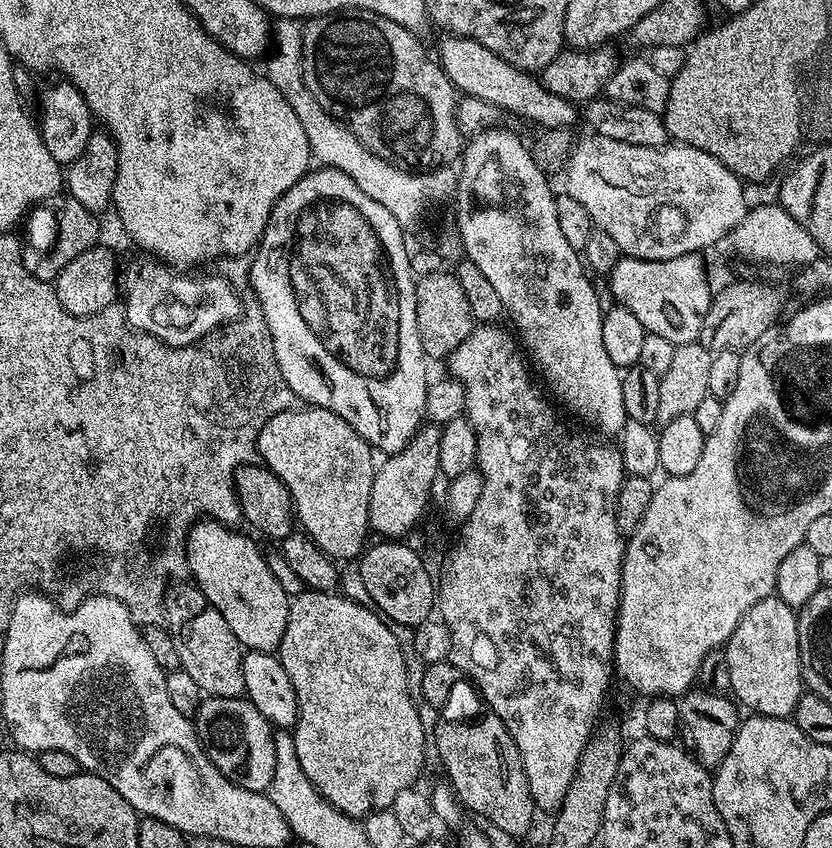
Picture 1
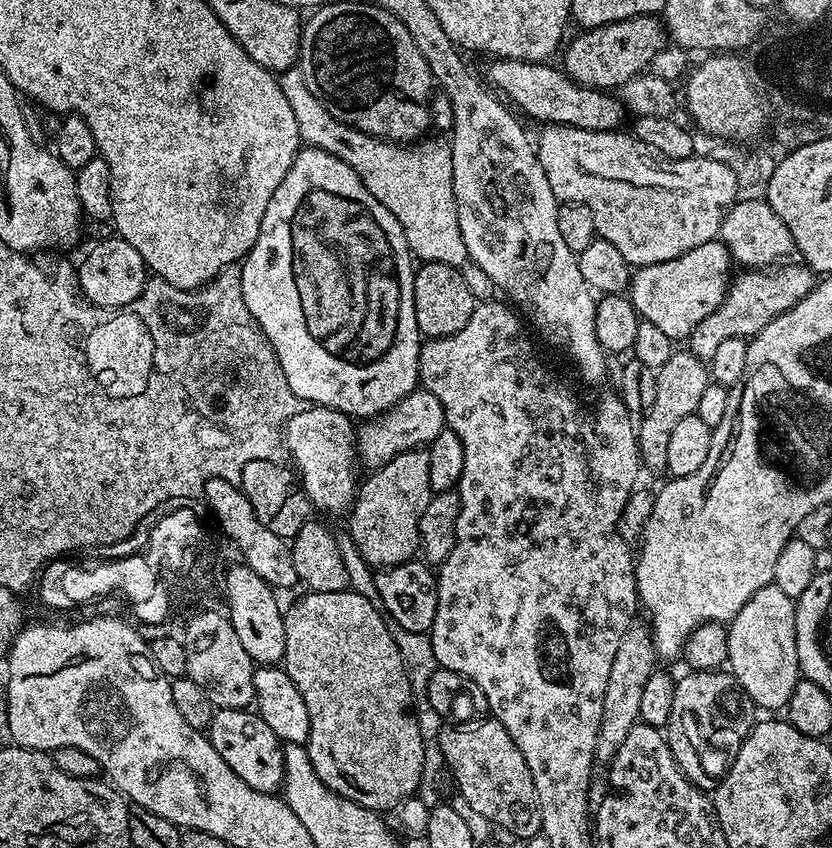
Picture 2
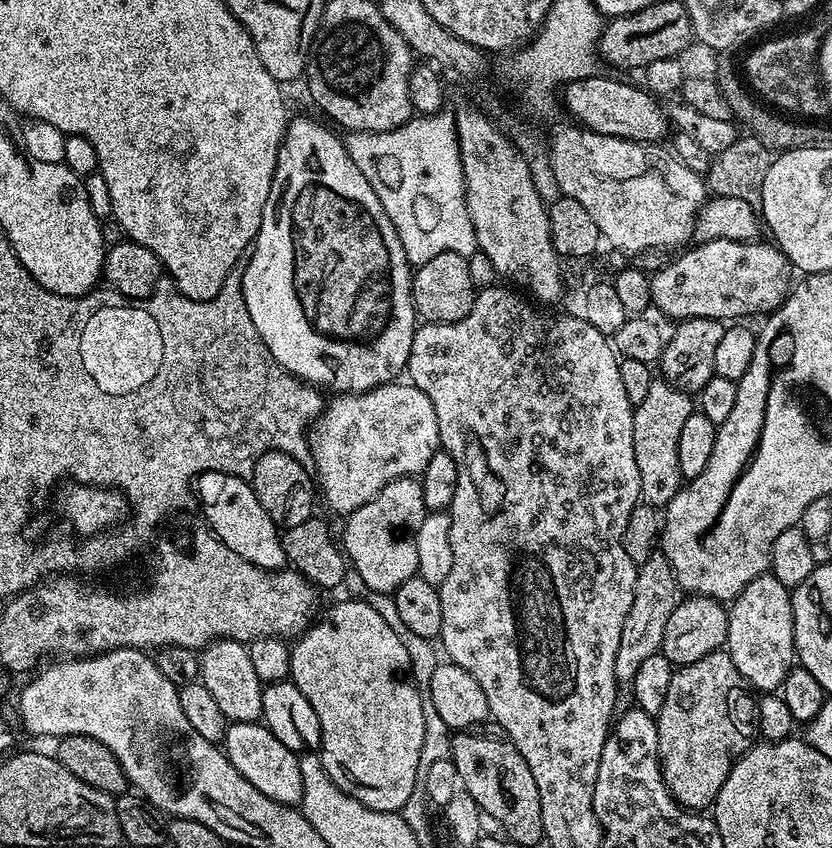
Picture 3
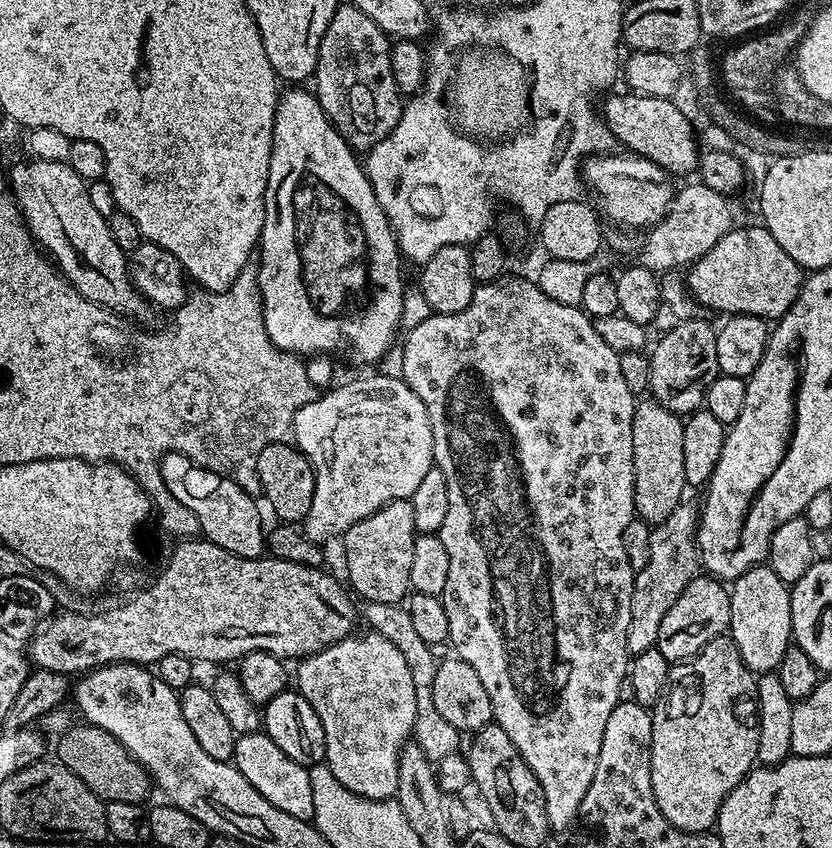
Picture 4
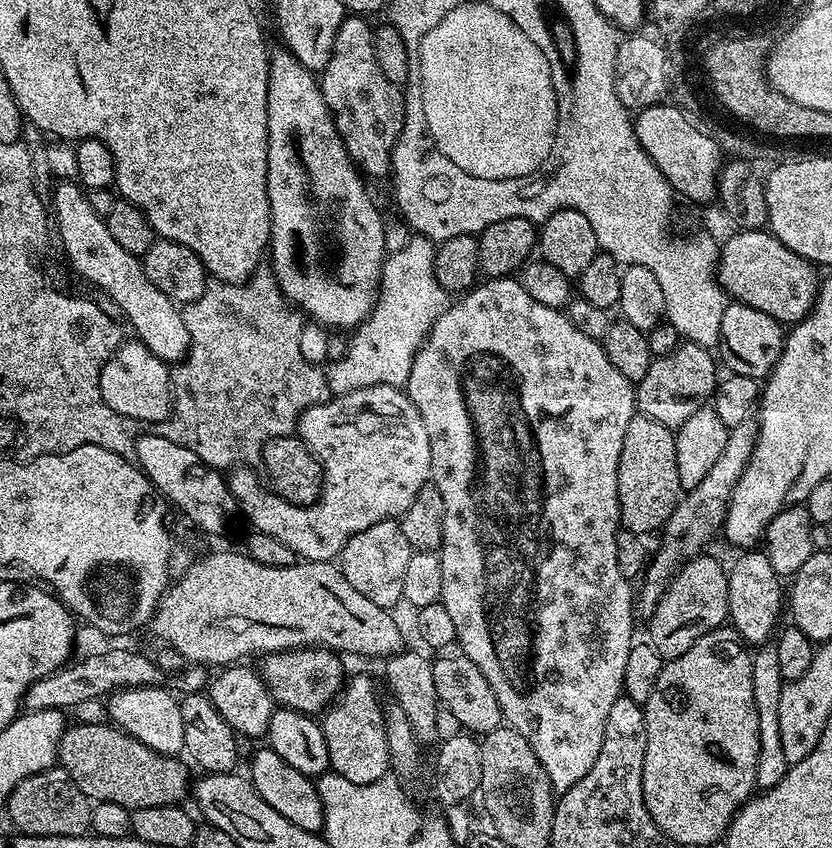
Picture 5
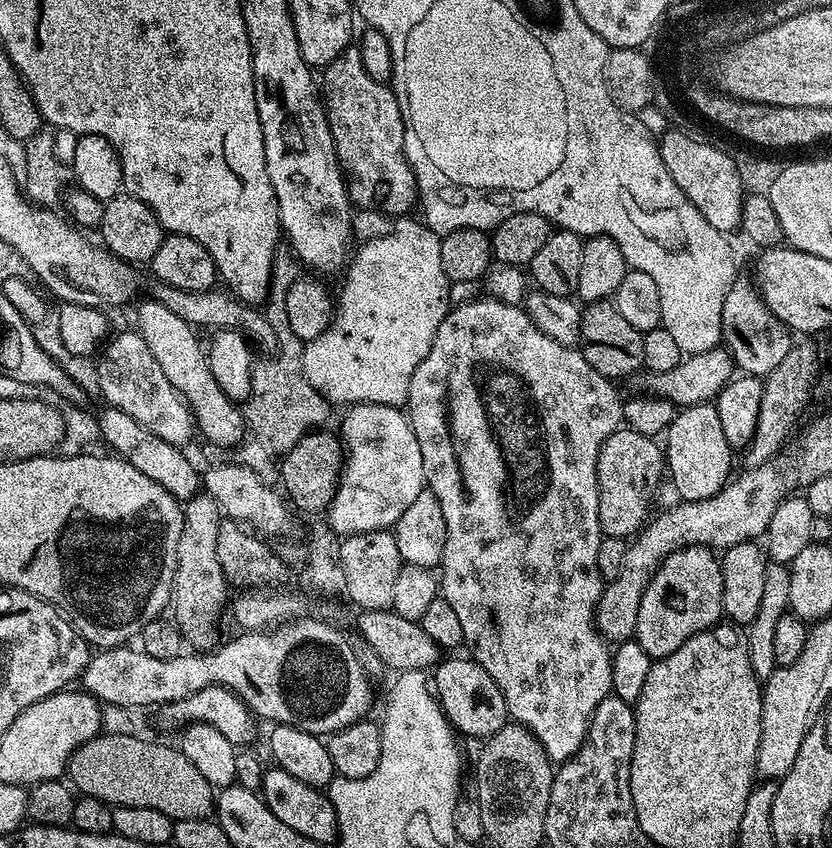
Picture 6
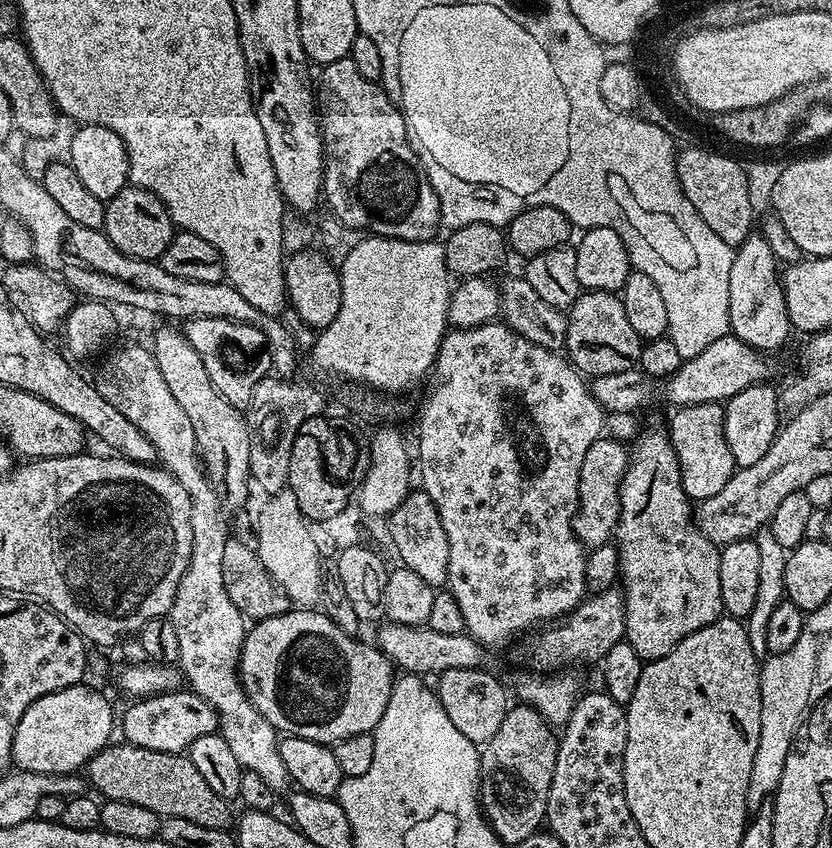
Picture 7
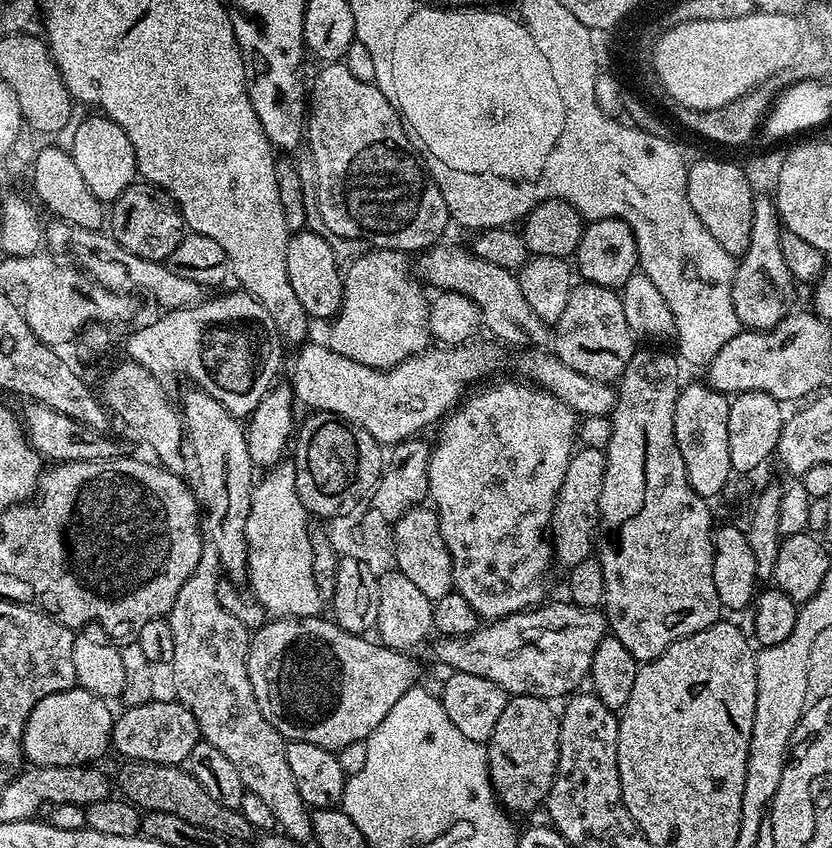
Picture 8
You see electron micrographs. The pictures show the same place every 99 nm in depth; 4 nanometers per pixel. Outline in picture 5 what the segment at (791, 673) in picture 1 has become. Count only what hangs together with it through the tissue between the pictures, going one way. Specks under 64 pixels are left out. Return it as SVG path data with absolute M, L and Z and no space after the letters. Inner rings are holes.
M744 550L733 562L728 574L728 620L741 640L748 646L767 644L777 631L780 603L785 603L786 592L780 589L782 577L770 566L770 558L762 550Z

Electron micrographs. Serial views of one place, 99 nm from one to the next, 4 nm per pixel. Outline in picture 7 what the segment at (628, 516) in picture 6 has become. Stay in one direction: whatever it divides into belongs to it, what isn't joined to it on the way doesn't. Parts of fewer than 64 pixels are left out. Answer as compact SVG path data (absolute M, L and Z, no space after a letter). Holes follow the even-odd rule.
M601 438L586 450L580 471L580 503L572 520L574 533L585 549L591 550L613 539L620 517L620 483L628 469L629 449L619 440Z

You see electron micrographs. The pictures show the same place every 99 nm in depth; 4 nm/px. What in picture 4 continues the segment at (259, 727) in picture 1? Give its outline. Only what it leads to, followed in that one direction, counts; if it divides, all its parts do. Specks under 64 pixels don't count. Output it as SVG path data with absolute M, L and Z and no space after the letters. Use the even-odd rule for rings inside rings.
M263 730L237 735L232 760L242 778L246 778L270 806L278 806L278 810L286 810L286 814L294 814L299 820L312 820L314 794L310 791L308 768L288 757Z

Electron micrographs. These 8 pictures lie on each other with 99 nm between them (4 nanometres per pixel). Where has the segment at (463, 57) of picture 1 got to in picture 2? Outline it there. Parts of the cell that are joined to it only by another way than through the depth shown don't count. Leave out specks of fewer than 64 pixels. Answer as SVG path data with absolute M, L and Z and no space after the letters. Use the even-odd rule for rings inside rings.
M499 58L488 61L487 79L503 99L515 105L521 113L524 111L526 115L540 120L541 125L565 124L590 131L613 131L621 127L620 119L626 116L625 107L611 91L584 88L559 67L551 68L551 63L525 63L522 59Z

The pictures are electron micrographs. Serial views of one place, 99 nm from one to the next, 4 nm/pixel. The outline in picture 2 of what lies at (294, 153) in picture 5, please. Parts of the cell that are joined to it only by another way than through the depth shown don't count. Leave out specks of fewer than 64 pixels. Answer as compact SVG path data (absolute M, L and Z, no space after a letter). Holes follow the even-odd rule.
M301 147L290 170L286 170L286 178L278 182L278 190L274 190L274 198L270 198L266 214L262 214L262 230L239 265L238 275L246 310L254 314L270 346L274 346L274 354L282 366L282 374L286 374L286 382L290 382L290 390L294 390L298 398L312 406L344 412L350 418L371 418L380 415L387 408L393 408L406 394L417 391L422 337L414 318L414 257L408 248L402 226L398 226L398 218L394 218L394 214L390 214L390 210L386 210L386 206L382 206L382 202L378 202L378 198L374 198L370 190L366 190L362 178L358 178L356 171L342 158L321 148Z

